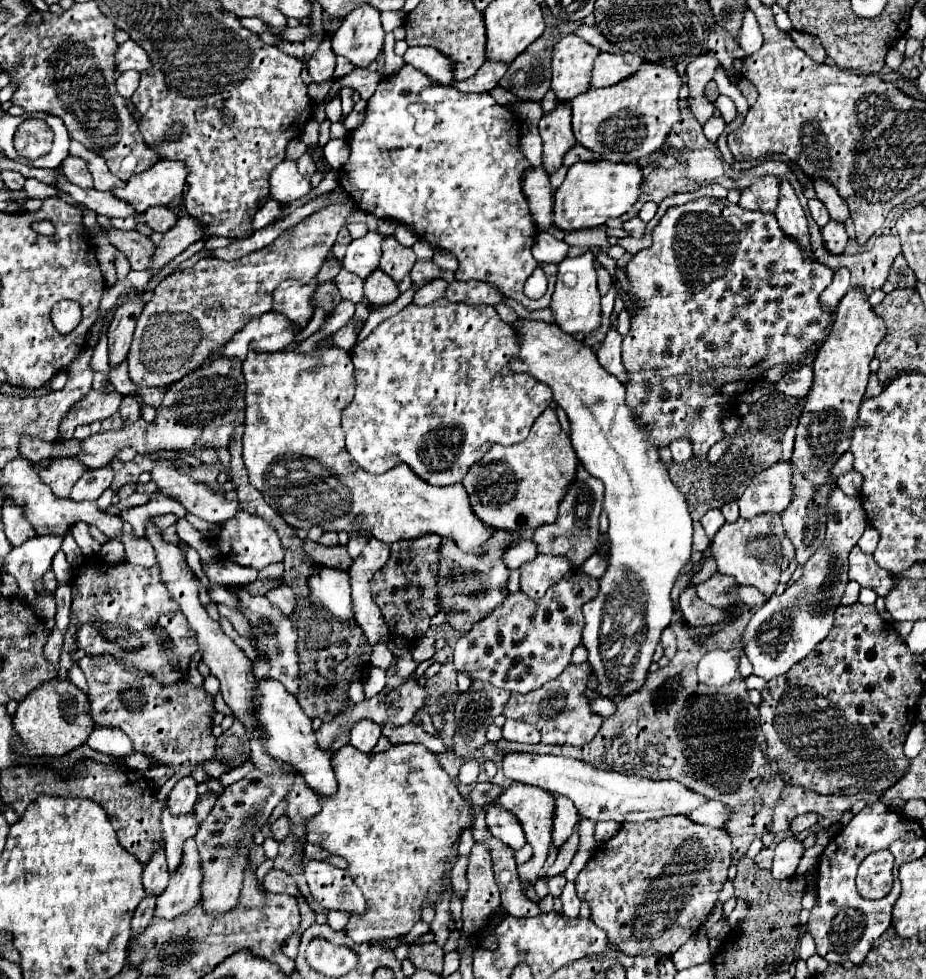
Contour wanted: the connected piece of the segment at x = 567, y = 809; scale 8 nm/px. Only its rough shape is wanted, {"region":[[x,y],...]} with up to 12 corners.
{"region":[[555,795],[553,849],[573,835],[579,815],[567,797]]}

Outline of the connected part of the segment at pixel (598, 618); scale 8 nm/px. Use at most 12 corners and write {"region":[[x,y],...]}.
{"region":[[557,325],[511,361],[553,389],[605,485],[583,605],[599,697],[637,693],[671,623],[691,515],[625,385]]}

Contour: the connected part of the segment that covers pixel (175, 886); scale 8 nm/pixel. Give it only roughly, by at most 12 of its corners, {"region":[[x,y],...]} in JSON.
{"region":[[187,839],[181,867],[157,897],[155,917],[189,913],[201,897],[201,863]]}

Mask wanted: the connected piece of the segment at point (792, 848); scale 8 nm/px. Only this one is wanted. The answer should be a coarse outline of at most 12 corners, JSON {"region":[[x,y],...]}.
{"region":[[785,837],[775,847],[771,875],[789,879],[803,857],[803,843]]}

